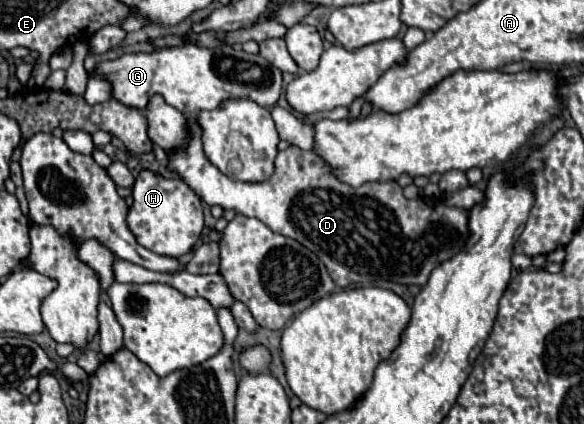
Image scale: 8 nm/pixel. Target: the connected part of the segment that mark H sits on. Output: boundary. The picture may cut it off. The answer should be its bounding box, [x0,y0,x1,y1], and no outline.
[127,170,203,258]

